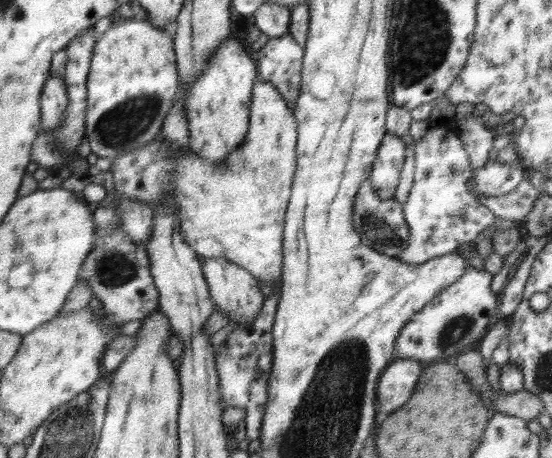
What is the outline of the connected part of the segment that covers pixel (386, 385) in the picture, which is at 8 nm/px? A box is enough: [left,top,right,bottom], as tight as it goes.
[376,359,422,422]

